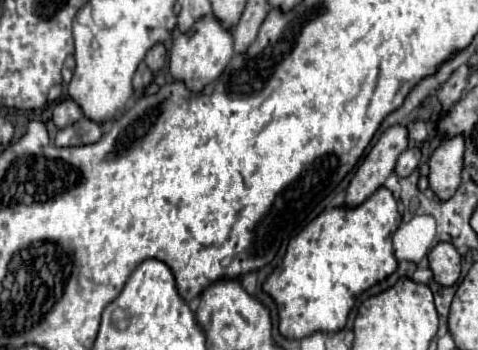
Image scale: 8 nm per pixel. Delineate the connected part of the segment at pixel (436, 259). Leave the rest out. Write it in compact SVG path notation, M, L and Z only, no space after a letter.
M438 242L428 254L428 262L440 286L452 286L460 278L460 254L450 242Z

